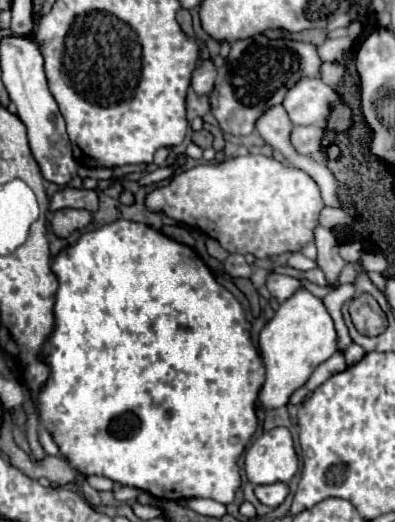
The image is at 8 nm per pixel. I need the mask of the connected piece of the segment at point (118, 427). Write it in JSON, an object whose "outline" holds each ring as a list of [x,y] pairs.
{"outline":[[[118,219],[96,231],[84,233],[74,247],[58,253],[52,263],[52,273],[58,279],[58,291],[54,297],[54,331],[42,345],[40,359],[50,367],[50,379],[40,387],[36,395],[38,419],[50,431],[60,453],[68,465],[80,475],[100,475],[114,483],[148,491],[156,499],[192,499],[210,497],[218,503],[232,503],[240,489],[238,457],[248,445],[258,427],[256,401],[264,383],[264,363],[250,339],[250,325],[246,321],[244,307],[238,299],[224,289],[194,249],[164,237],[160,231],[150,229],[144,223]]]}

